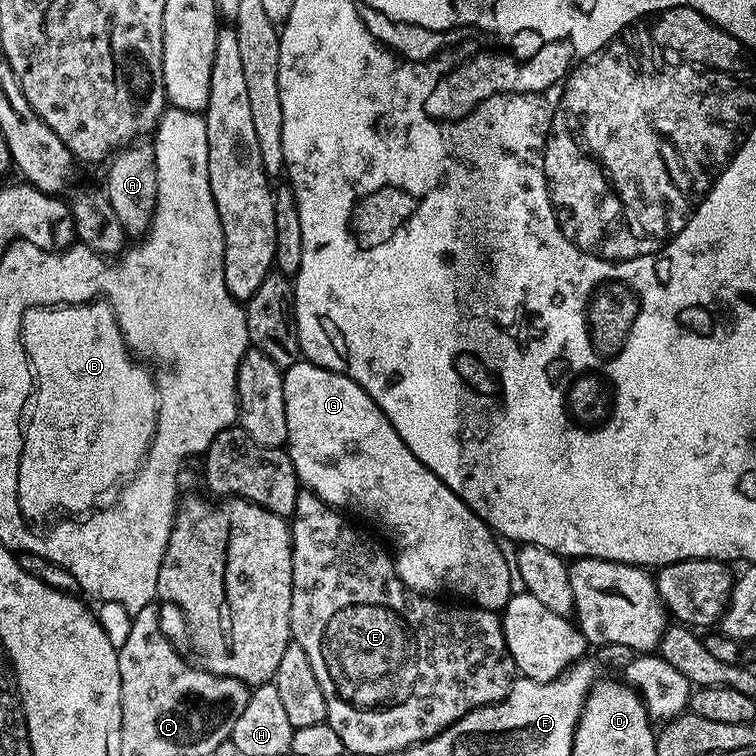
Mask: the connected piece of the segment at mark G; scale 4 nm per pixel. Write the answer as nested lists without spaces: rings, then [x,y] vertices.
[[[303,358],[294,366],[283,369],[283,374],[284,397],[286,398],[286,430],[288,431],[286,451],[288,457],[294,462],[294,470],[297,478],[300,479],[301,485],[318,498],[322,498],[322,502],[326,502],[331,508],[343,510],[348,514],[357,512],[358,515],[365,516],[366,519],[380,524],[381,530],[388,535],[389,542],[387,541],[387,543],[394,553],[394,563],[398,578],[411,592],[421,594],[453,592],[456,596],[468,596],[467,603],[469,605],[485,608],[494,613],[499,613],[503,610],[508,604],[509,598],[514,595],[510,586],[510,570],[513,565],[508,564],[506,558],[502,558],[502,550],[497,537],[483,520],[480,520],[468,509],[466,502],[462,502],[462,498],[458,498],[458,494],[451,492],[429,468],[422,466],[422,462],[418,462],[418,458],[414,458],[410,446],[406,446],[406,442],[402,442],[398,430],[394,430],[394,426],[386,418],[386,414],[372,401],[370,394],[366,394],[366,390],[362,390],[362,386],[358,386],[358,382],[354,382],[349,376],[331,372],[322,366],[311,364]]]

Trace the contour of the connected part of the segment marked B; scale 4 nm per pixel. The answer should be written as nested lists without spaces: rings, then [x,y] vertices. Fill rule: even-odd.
[[[106,302],[28,308],[24,311],[24,317],[20,323],[20,341],[24,344],[24,352],[28,355],[28,363],[34,373],[34,403],[31,405],[30,415],[27,417],[26,427],[23,429],[24,445],[20,451],[20,461],[18,462],[16,497],[18,498],[20,512],[24,515],[24,519],[29,522],[44,520],[47,516],[54,515],[55,512],[72,512],[68,514],[87,513],[93,507],[91,504],[103,492],[110,491],[112,487],[115,489],[121,481],[131,477],[132,473],[144,461],[144,456],[148,452],[150,442],[156,433],[156,414],[158,411],[157,381],[136,361],[139,359],[134,358],[133,353],[128,351],[122,330],[116,321],[114,310]]]

